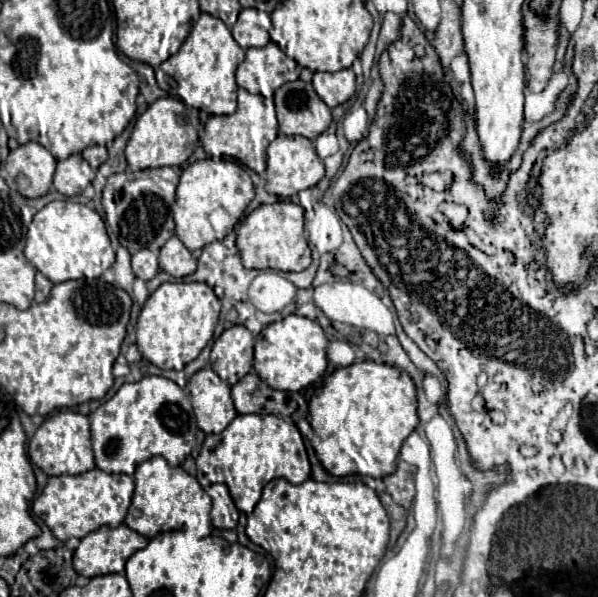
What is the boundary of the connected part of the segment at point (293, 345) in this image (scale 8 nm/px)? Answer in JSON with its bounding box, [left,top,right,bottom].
[254,314,328,392]

